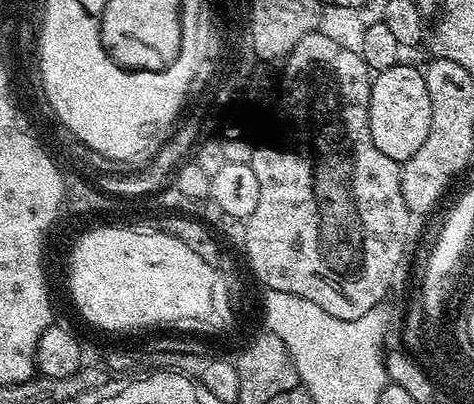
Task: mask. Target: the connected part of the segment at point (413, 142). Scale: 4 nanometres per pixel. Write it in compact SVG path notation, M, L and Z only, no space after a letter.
M402 61L396 67L376 72L372 80L373 88L369 98L369 124L371 137L375 145L387 157L397 163L405 164L413 153L418 152L419 145L427 138L431 126L431 102L427 93L427 81L420 70L408 67Z

